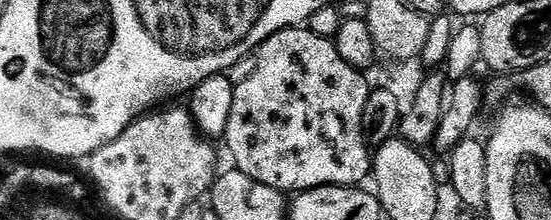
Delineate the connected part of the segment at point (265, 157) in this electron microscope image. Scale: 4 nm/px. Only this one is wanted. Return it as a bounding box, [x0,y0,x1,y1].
[224,27,371,195]

